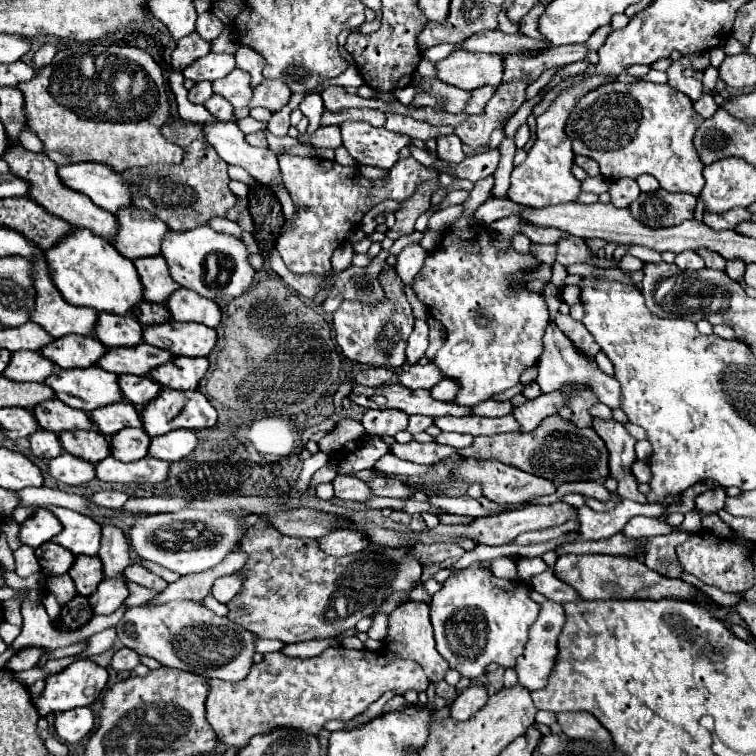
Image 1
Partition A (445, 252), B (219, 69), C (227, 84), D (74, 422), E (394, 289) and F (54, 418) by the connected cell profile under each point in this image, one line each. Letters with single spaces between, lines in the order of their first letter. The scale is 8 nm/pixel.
A
B
C
D F
E

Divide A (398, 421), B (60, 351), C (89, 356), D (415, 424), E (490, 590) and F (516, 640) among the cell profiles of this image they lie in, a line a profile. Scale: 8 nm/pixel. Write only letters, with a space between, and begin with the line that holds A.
A
B C
D
E F

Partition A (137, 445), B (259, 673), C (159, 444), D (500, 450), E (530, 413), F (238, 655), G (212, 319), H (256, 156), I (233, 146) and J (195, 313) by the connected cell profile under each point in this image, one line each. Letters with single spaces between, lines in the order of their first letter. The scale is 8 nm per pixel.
A
B
C
D
E
F
G J
H I

